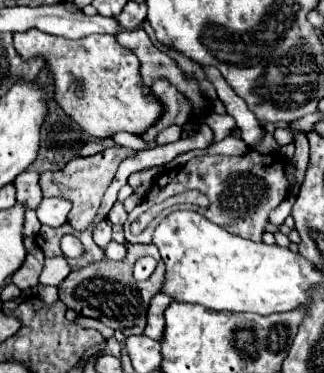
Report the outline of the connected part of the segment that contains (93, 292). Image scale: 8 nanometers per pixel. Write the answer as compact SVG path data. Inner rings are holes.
M126 242L126 258L124 260L100 260L92 262L78 272L70 272L68 278L58 286L60 300L78 312L80 316L96 318L110 326L112 330L120 330L124 336L142 334L146 328L146 312L154 294L158 294L164 286L164 262L154 244L128 244ZM140 256L154 256L158 260L158 268L148 282L138 282L132 276L132 266Z

